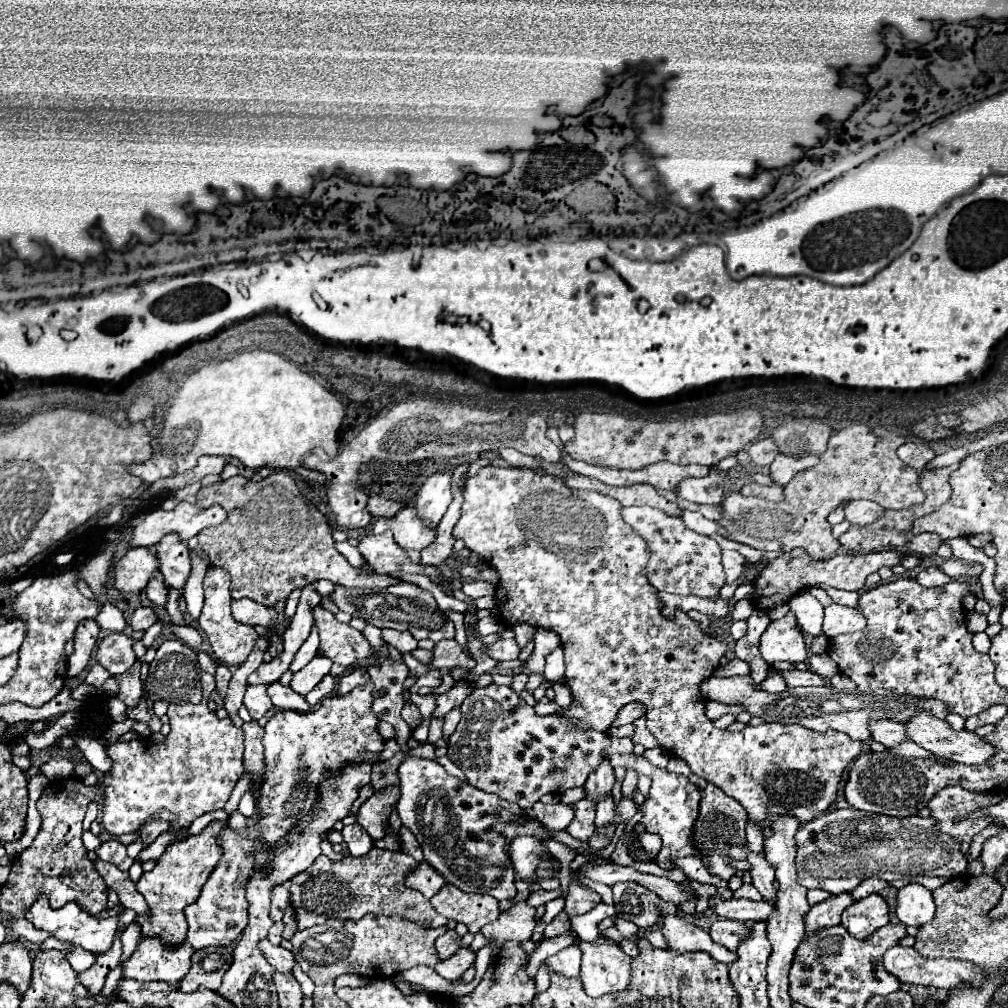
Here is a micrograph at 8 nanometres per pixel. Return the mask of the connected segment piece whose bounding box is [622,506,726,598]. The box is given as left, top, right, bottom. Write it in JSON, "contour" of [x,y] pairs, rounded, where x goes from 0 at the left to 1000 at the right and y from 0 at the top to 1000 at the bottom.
{"contour":[[[623,502],[617,506],[619,516],[643,538],[646,553],[643,558],[643,577],[651,581],[651,585],[661,585],[675,591],[712,591],[718,581],[720,569],[714,556],[714,542],[708,534],[687,528],[679,522],[675,514],[661,512],[659,508],[645,502]]]}

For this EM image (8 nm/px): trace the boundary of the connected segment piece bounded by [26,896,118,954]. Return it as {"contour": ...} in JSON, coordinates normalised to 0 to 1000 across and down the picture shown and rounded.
{"contour":[[[38,889],[38,893],[28,903],[26,913],[30,913],[36,921],[48,923],[50,929],[65,933],[65,935],[71,935],[75,938],[79,937],[81,940],[85,940],[85,942],[89,942],[93,946],[109,942],[111,931],[113,931],[113,927],[117,923],[117,911],[95,911],[95,909],[87,907],[85,903],[79,903],[79,899],[75,899],[75,895],[67,895],[63,901],[54,903],[54,901],[50,901],[46,889]]]}

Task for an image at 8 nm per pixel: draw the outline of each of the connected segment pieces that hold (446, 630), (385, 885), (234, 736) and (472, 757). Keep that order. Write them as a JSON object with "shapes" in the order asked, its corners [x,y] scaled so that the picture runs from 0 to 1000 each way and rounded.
{"shapes":[[[[399,577],[393,581],[385,581],[383,585],[359,585],[359,583],[341,583],[333,581],[327,589],[327,595],[347,611],[355,611],[363,615],[369,621],[375,623],[391,623],[391,625],[407,625],[413,635],[427,633],[429,637],[437,637],[440,633],[450,633],[450,617],[435,605],[435,599],[431,591],[419,583],[413,583],[411,579]]],[[[369,841],[361,849],[343,849],[337,855],[329,855],[317,847],[313,855],[294,867],[288,873],[288,895],[294,903],[296,923],[321,917],[325,913],[357,913],[361,907],[373,909],[397,909],[421,921],[435,921],[444,917],[438,907],[429,903],[427,895],[413,883],[401,879],[401,871],[415,859],[415,855],[403,845],[389,845]]],[[[200,669],[202,692],[198,698],[169,698],[169,728],[161,738],[151,734],[113,736],[107,748],[113,754],[109,766],[103,768],[103,802],[101,819],[109,827],[121,829],[135,825],[139,815],[149,810],[169,813],[171,821],[183,821],[192,812],[222,802],[230,782],[242,768],[240,746],[242,728],[226,712],[216,712],[206,702],[208,687],[214,683],[210,669]]],[[[486,679],[482,683],[470,683],[456,704],[458,714],[444,734],[444,752],[458,762],[468,780],[494,788],[520,804],[526,804],[540,788],[558,788],[563,782],[579,780],[583,768],[597,756],[597,744],[605,738],[605,732],[599,726],[571,724],[554,708],[532,710],[528,700],[514,698],[514,690],[504,681]]]]}

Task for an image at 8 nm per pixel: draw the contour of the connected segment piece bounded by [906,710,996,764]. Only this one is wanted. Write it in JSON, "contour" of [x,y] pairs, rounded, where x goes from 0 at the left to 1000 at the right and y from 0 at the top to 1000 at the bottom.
{"contour":[[[913,704],[911,708],[907,708],[899,716],[899,728],[905,736],[913,738],[921,746],[925,746],[933,752],[938,752],[938,754],[954,756],[954,758],[976,758],[988,748],[988,742],[982,736],[978,736],[974,730],[970,730],[968,726],[962,726],[958,722],[956,724],[944,724],[944,720],[938,714],[931,714],[925,708],[921,708],[919,704]]]}

